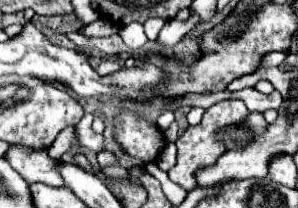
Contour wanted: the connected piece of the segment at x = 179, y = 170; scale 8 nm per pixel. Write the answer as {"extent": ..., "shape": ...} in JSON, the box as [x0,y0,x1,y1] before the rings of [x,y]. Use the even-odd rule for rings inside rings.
{"extent":[169,99,249,191],"shape":[[[231,99],[231,101],[221,101],[213,107],[207,109],[207,113],[203,115],[203,121],[197,127],[189,127],[177,141],[177,165],[169,169],[169,179],[177,185],[181,185],[183,189],[191,191],[195,187],[195,171],[201,167],[209,167],[213,165],[225,151],[225,143],[221,139],[221,133],[227,131],[231,125],[241,125],[245,121],[245,115],[249,115],[249,109],[245,107],[243,101],[239,99]]]}

